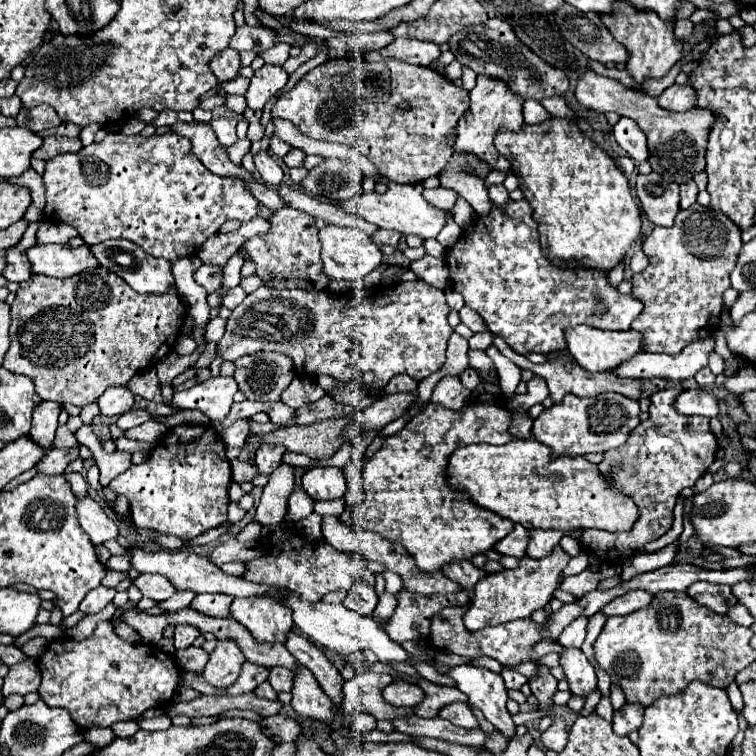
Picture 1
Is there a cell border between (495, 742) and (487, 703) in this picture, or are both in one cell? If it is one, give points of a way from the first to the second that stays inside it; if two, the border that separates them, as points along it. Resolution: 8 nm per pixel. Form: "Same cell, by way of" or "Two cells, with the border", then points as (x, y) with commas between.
Two cells, with the border (472, 707), (478, 708), (480, 711), (482, 711), (483, 716), (492, 725), (494, 725), (494, 727), (504, 737), (509, 738)

